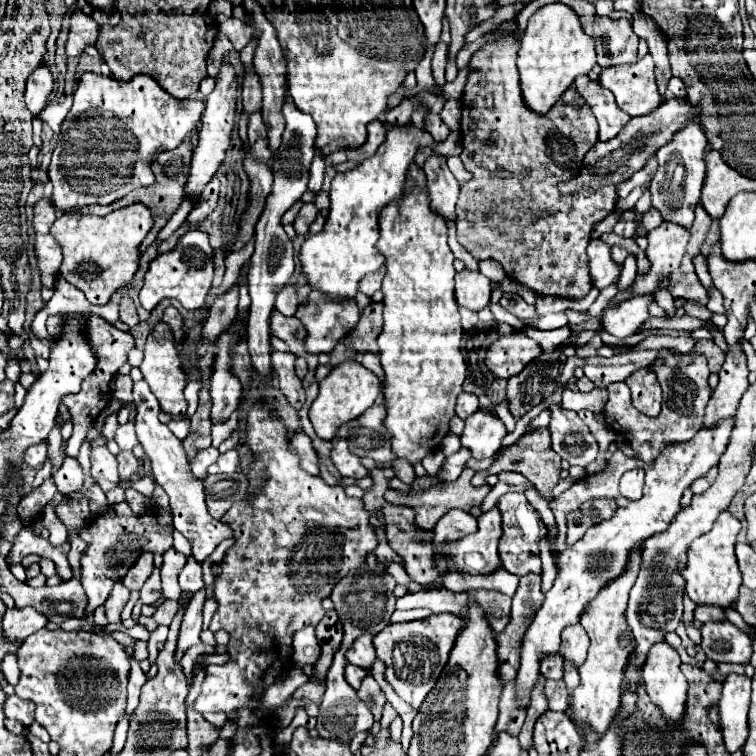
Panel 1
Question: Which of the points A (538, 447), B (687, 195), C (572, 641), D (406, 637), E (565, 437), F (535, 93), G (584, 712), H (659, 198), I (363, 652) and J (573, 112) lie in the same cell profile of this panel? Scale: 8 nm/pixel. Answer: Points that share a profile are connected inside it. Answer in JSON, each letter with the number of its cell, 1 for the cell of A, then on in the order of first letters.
{"A":1,"B":2,"C":3,"D":4,"E":5,"F":6,"G":7,"H":2,"I":8,"J":9}

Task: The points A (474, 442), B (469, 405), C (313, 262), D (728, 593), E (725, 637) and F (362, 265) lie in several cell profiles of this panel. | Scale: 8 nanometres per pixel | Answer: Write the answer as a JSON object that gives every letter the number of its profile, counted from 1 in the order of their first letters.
{"A":1,"B":2,"C":3,"D":4,"E":5,"F":3}

